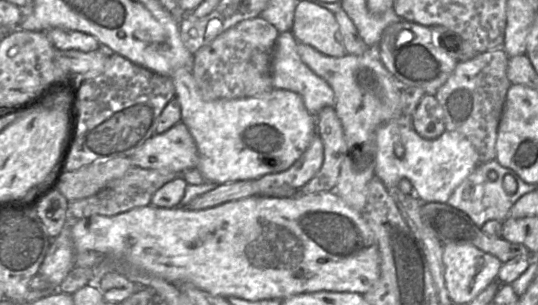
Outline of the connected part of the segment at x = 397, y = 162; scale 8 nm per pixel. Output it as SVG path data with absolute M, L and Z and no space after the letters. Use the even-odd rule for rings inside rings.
M402 116L401 120L392 120L380 125L375 134L376 167L375 175L382 181L386 189L397 187L402 178L407 178L415 195L422 203L438 202L446 203L454 190L474 171L481 163L479 155L473 144L464 136L445 131L441 136L433 140L427 140L417 134L410 124L410 118ZM397 142L402 142L405 153L397 157L394 147Z

